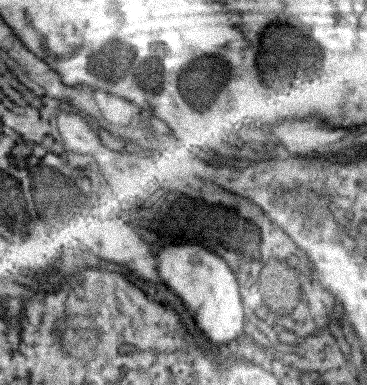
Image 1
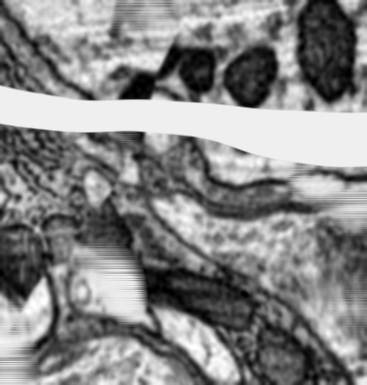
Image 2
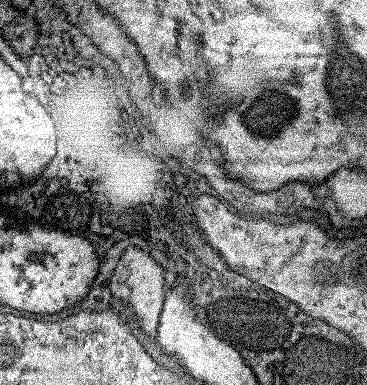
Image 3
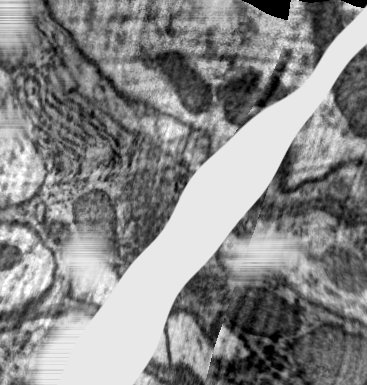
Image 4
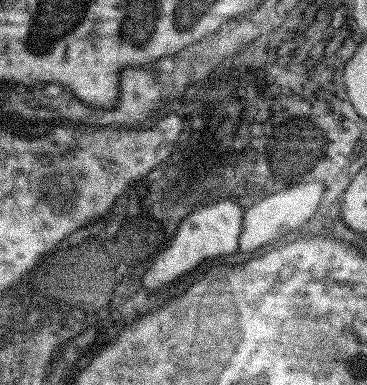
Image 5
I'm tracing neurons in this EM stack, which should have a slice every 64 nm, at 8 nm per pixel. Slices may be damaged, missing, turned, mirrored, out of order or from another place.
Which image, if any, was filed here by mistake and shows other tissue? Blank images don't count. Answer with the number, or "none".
none

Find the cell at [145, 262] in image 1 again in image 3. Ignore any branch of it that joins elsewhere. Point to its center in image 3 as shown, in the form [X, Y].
[134, 274]

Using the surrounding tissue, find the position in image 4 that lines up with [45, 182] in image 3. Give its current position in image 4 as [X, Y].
[37, 210]

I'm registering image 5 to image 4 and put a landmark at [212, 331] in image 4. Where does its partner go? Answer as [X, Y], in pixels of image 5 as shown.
[171, 238]

